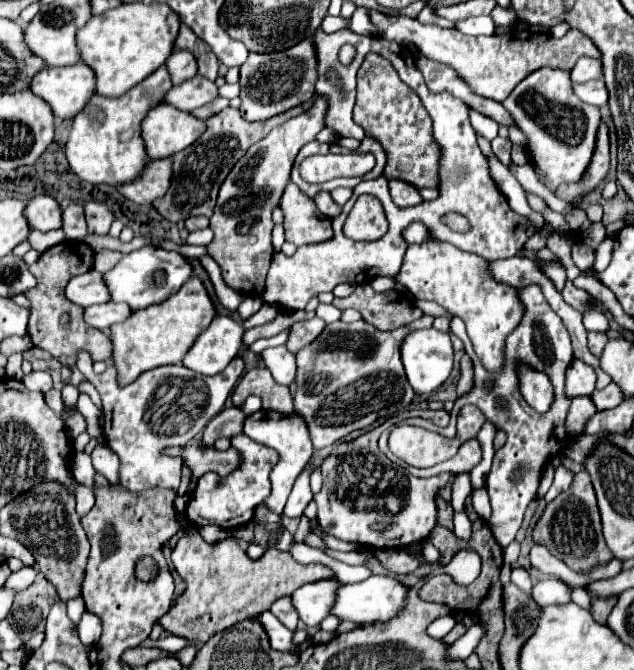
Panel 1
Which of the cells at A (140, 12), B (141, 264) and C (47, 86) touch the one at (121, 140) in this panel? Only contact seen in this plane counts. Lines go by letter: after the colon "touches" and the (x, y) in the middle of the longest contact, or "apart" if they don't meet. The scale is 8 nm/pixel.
A: touches (130, 88)
B: apart
C: touches (85, 107)

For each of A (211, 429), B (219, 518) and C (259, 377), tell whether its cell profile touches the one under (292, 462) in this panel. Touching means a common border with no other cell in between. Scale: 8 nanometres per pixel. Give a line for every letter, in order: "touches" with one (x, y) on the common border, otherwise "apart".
A: touches (242, 424)
B: touches (271, 465)
C: touches (277, 410)

